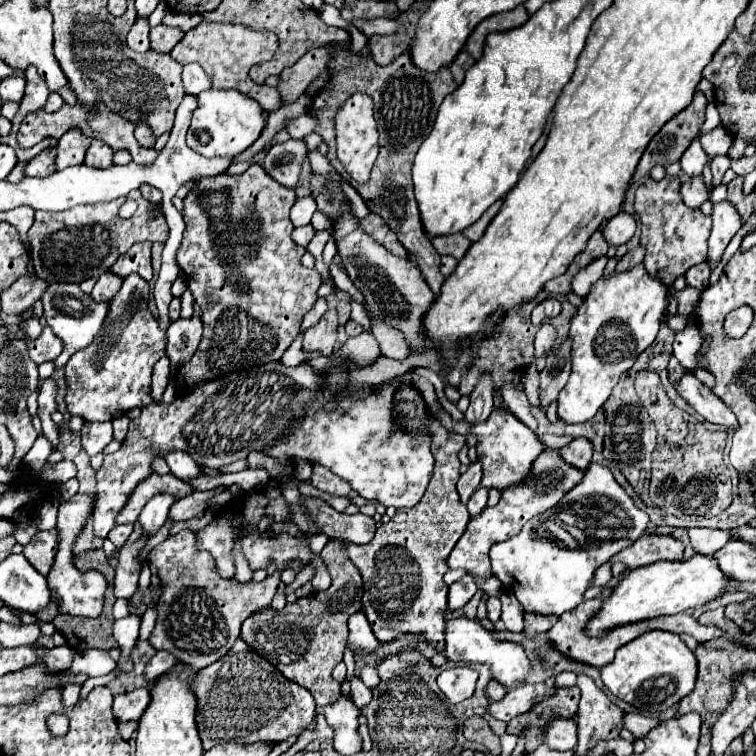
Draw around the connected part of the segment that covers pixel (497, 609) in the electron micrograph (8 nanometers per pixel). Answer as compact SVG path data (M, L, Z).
M497 596L489 597L487 601L488 619L491 623L496 624L500 621L501 616L501 601Z

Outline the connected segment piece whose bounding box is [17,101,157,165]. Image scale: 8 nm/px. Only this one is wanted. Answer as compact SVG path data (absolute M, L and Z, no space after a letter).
M101 101L95 103L95 105L83 105L83 103L63 105L63 107L61 107L59 111L55 111L55 113L47 113L47 111L43 111L43 109L39 109L39 111L35 111L35 113L29 113L29 115L23 119L21 127L19 127L17 141L19 141L21 147L29 149L29 147L37 145L37 143L39 143L41 139L45 139L45 137L55 137L55 139L59 139L59 137L61 137L63 133L67 133L71 127L79 127L81 133L87 135L87 137L101 139L101 141L107 143L113 151L121 151L121 149L129 151L129 153L131 153L131 159L133 159L135 163L139 163L139 165L149 163L149 161L153 161L153 159L157 157L157 151L155 151L155 149L143 149L143 147L135 141L135 137L133 137L135 125L131 125L131 121L127 121L127 119L111 113L111 109L107 109L107 105L103 105Z

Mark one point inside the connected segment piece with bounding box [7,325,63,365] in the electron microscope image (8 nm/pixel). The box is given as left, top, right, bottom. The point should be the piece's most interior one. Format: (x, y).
(46, 347)

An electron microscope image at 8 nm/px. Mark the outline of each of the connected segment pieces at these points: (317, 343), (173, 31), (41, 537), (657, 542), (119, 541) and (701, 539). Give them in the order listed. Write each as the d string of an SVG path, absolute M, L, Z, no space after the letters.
M327 309L321 321L305 331L303 351L305 353L319 351L323 357L329 357L335 349L335 337L337 337L337 311Z
M157 25L151 29L149 33L151 37L151 49L157 53L169 53L183 37L183 31L177 27L165 27L165 25Z
M55 529L37 531L31 539L31 543L23 547L23 555L41 575L47 575L53 565L57 545L59 545L59 535Z
M645 531L633 545L623 549L613 561L625 563L629 569L643 567L655 561L679 561L683 559L683 543L671 535L655 535Z
M127 523L127 525L115 525L107 537L109 537L109 541L111 541L117 549L121 549L121 547L125 545L127 537L131 535L131 531L133 531L133 525L131 525L131 523Z
M687 529L691 545L695 551L703 555L713 555L717 549L721 549L727 541L735 535L729 531L717 531L717 529Z

